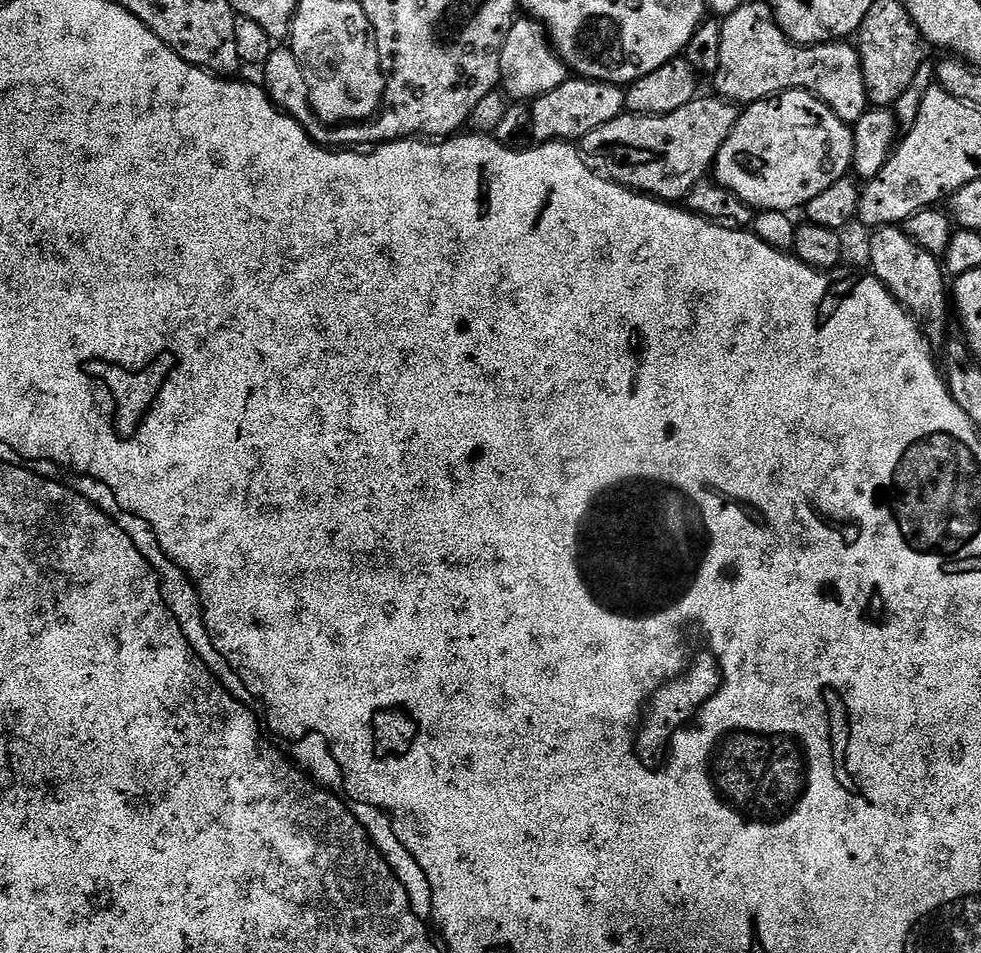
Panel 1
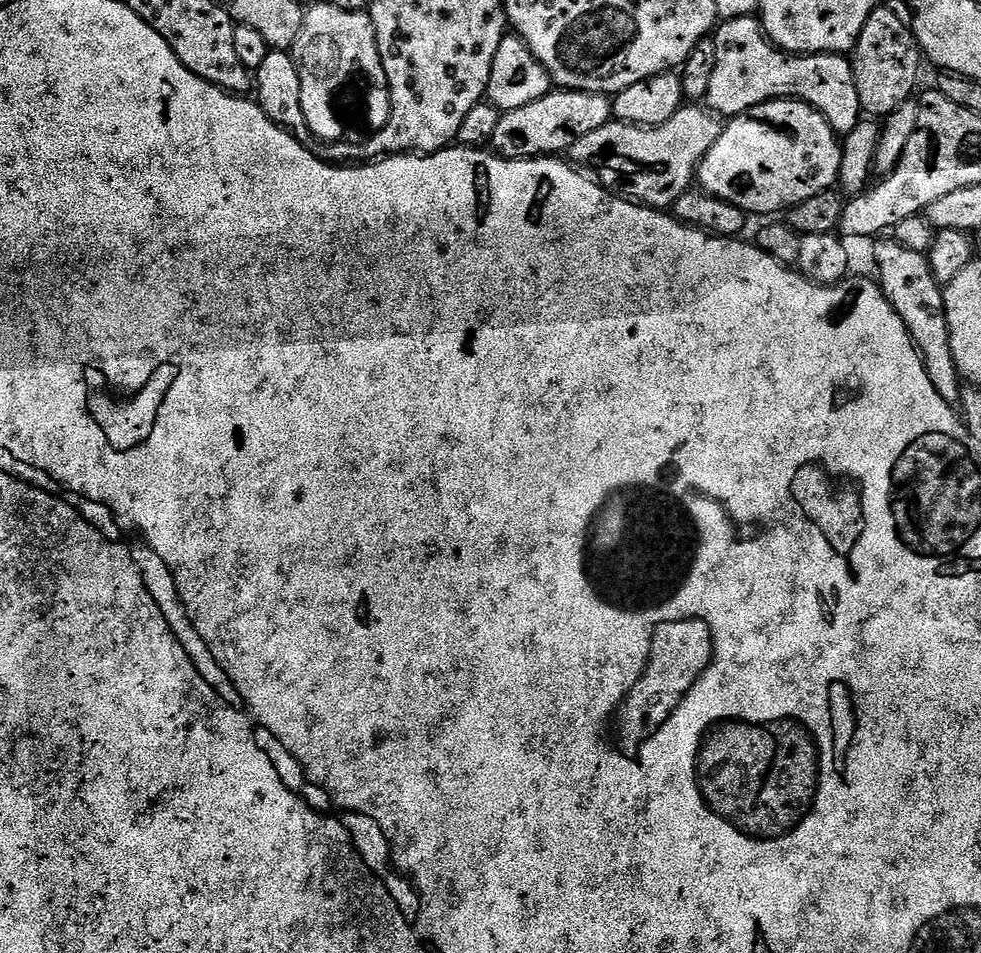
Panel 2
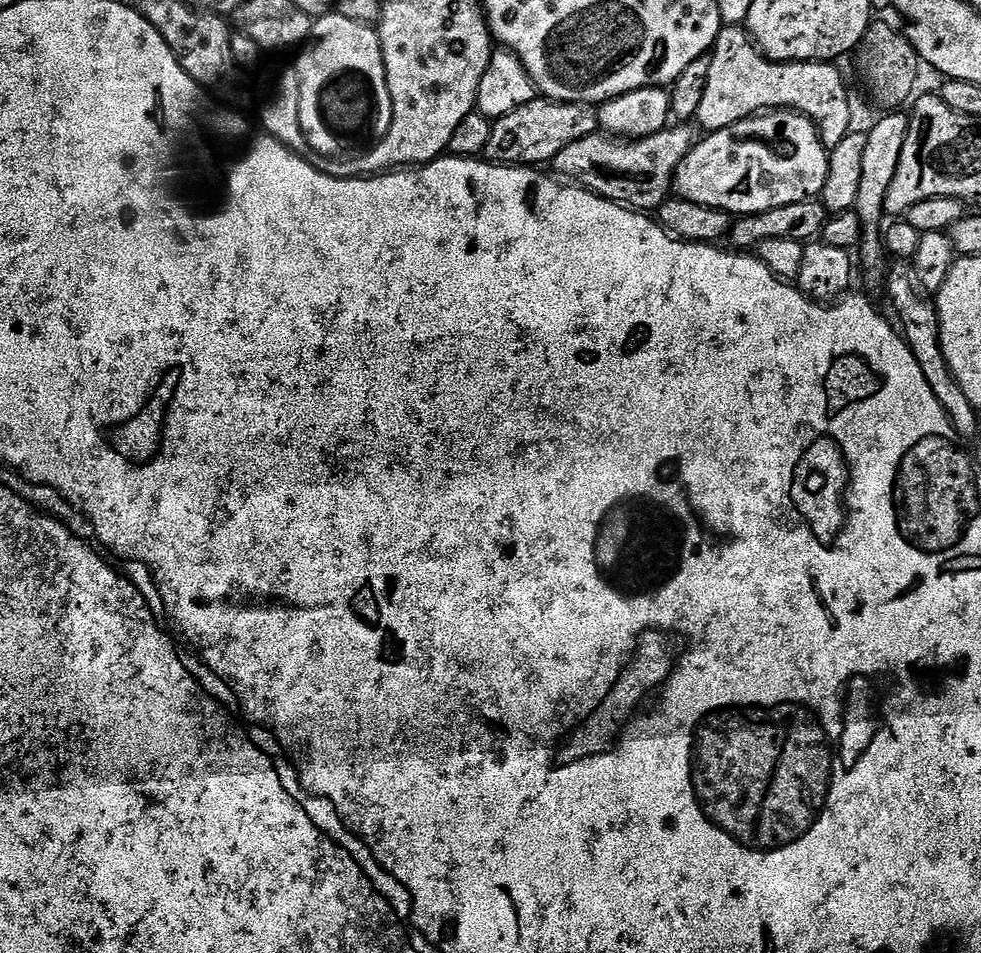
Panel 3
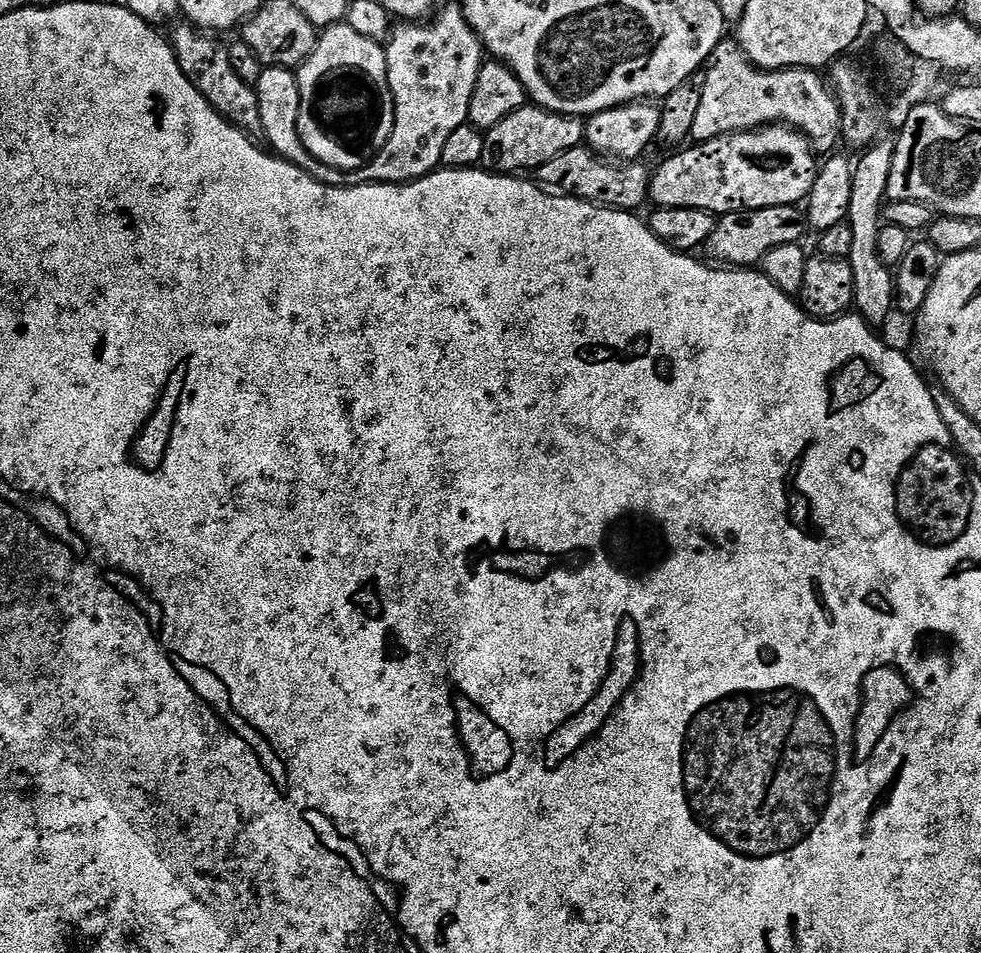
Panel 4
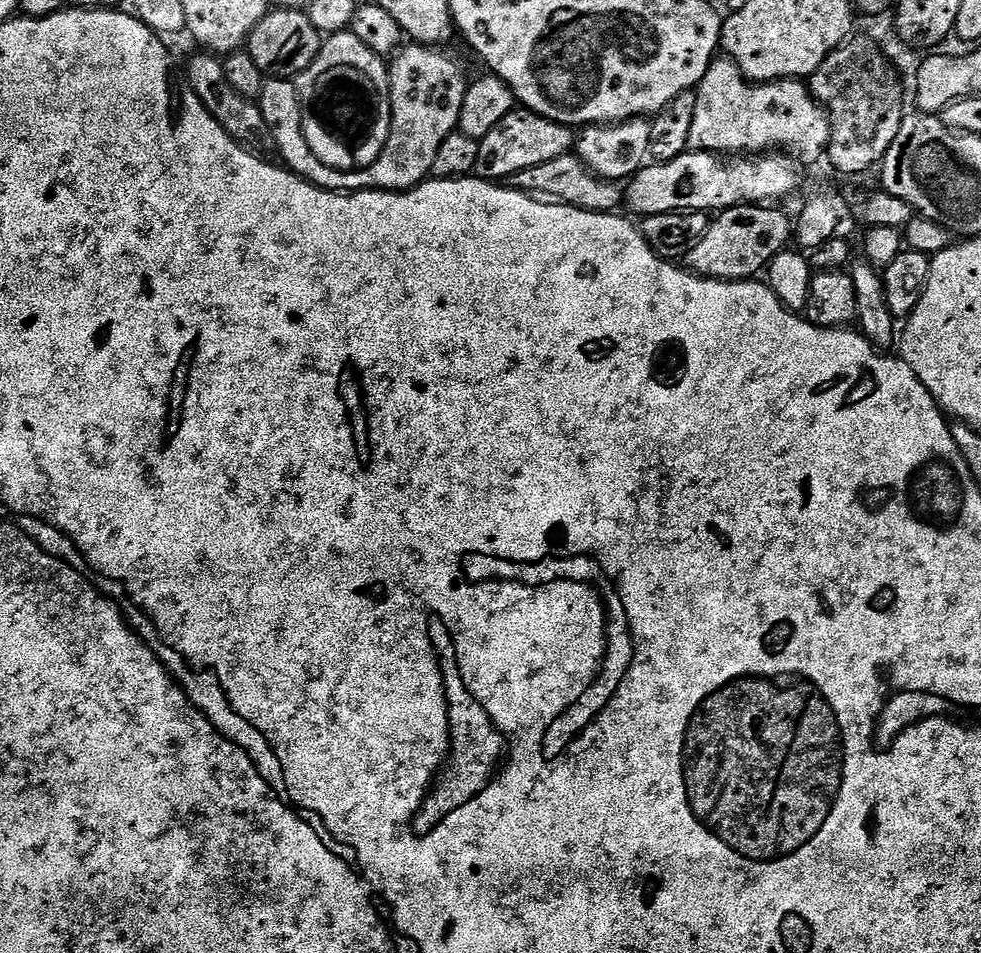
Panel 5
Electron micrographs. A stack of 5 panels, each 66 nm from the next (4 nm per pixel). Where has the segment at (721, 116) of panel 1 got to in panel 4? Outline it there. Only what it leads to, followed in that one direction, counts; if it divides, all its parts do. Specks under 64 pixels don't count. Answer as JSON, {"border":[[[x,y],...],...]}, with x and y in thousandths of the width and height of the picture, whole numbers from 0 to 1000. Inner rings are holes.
{"border":[[[598,153],[582,155],[569,166],[545,177],[545,192],[551,197],[572,206],[590,206],[602,214],[614,214],[618,218],[652,220],[663,206],[663,176],[656,170],[621,170],[613,166]]]}

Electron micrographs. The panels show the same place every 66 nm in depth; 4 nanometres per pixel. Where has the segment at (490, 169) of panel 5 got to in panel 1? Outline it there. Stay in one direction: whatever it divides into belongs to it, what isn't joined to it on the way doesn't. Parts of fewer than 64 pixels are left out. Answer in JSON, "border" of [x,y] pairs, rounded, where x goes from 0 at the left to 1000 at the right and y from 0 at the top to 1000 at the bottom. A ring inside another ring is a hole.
{"border":[[[580,82],[576,88],[569,90],[569,94],[561,94],[541,108],[523,108],[504,143],[510,150],[527,157],[540,155],[545,151],[589,149],[594,143],[601,141],[601,136],[610,136],[610,132],[626,128],[626,124],[637,121],[637,118],[638,97],[633,89]]]}

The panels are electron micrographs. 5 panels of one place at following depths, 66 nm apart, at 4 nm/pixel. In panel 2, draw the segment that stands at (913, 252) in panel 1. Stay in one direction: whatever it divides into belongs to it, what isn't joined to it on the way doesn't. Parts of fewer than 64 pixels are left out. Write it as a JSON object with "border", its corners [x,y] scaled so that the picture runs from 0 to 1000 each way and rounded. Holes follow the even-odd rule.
{"border":[[[897,250],[892,255],[895,297],[901,311],[907,321],[911,321],[915,334],[919,334],[932,363],[938,369],[944,392],[948,392],[952,409],[960,413],[965,424],[978,425],[981,400],[979,390],[975,387],[972,371],[968,367],[968,342],[964,338],[962,302],[952,292],[945,268],[936,262],[924,262],[924,258],[911,250]]]}

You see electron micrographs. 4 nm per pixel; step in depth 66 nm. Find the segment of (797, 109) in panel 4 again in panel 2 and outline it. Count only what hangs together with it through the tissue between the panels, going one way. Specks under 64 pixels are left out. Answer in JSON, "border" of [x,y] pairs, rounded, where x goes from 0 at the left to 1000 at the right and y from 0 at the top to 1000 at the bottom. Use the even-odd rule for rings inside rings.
{"border":[[[770,16],[737,22],[729,30],[728,41],[732,62],[724,82],[720,109],[729,121],[745,124],[786,105],[817,105],[833,113],[857,145],[877,130],[879,116],[875,91],[872,90],[872,73],[863,58],[854,55],[799,55],[779,37],[779,29]]]}

